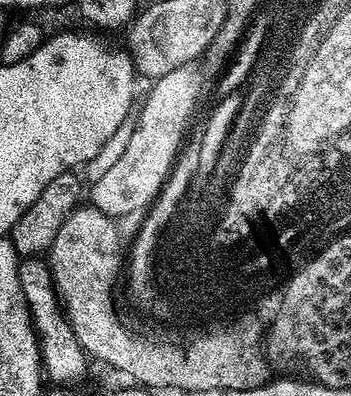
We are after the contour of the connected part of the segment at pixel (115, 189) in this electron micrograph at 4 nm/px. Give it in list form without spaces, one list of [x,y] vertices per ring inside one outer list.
[[[173,69],[173,73],[165,73],[150,86],[151,92],[132,124],[129,142],[120,160],[91,185],[90,206],[114,219],[148,208],[172,174],[175,154],[180,154],[183,143],[179,140],[179,127],[194,98],[196,75],[190,75],[189,70]]]

